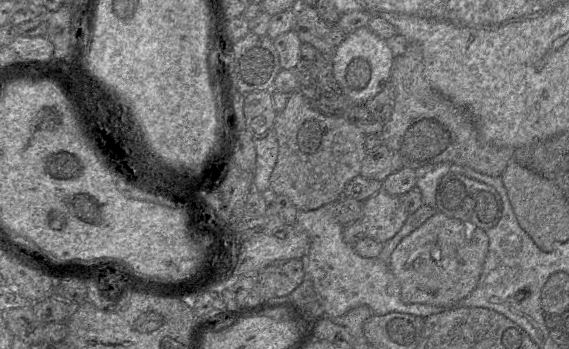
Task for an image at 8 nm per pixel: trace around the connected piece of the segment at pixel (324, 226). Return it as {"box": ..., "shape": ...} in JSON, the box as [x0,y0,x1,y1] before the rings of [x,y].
{"box":[296,203,452,318],"shape":[[[328,203],[318,209],[300,211],[296,219],[296,225],[304,230],[310,239],[310,247],[306,255],[306,278],[309,278],[318,294],[324,316],[336,318],[345,315],[348,311],[358,306],[368,306],[373,315],[385,315],[391,312],[408,313],[414,316],[426,318],[432,314],[440,313],[452,307],[436,307],[432,305],[413,303],[406,304],[401,300],[401,286],[399,280],[389,268],[389,263],[378,258],[366,258],[356,253],[352,245],[343,240],[343,227],[336,219],[335,204]]]}

